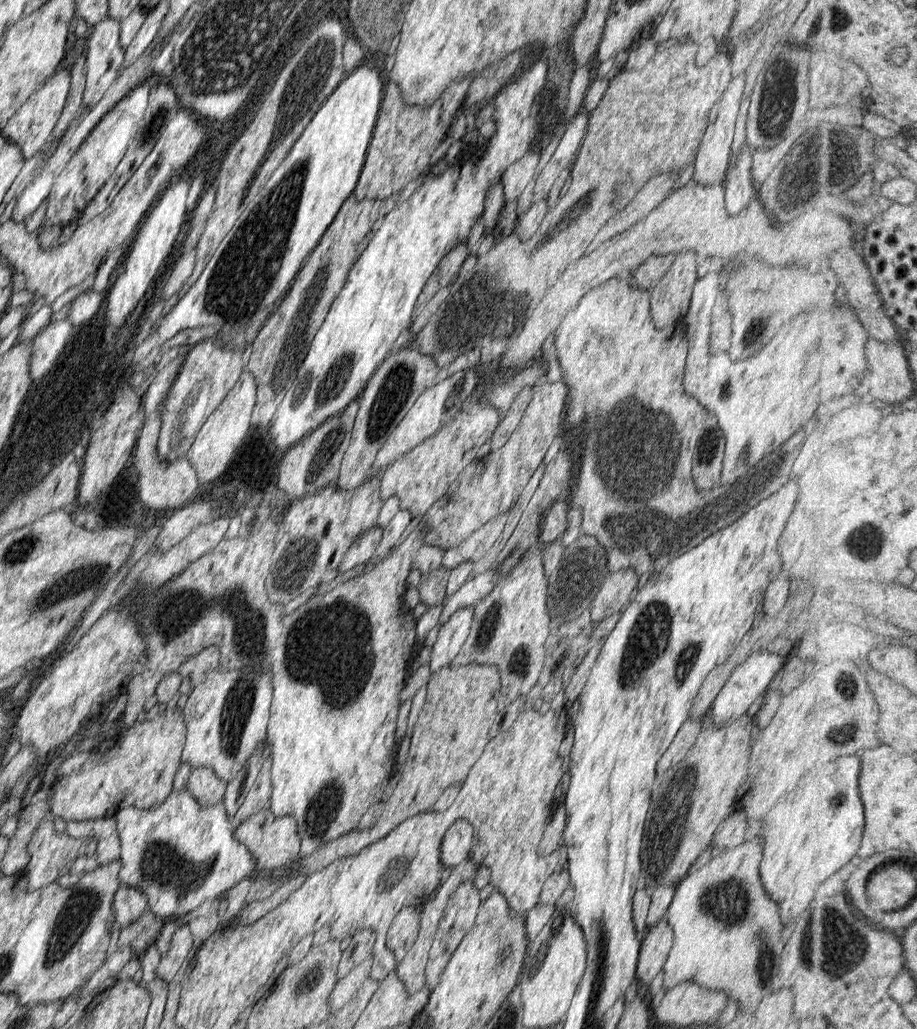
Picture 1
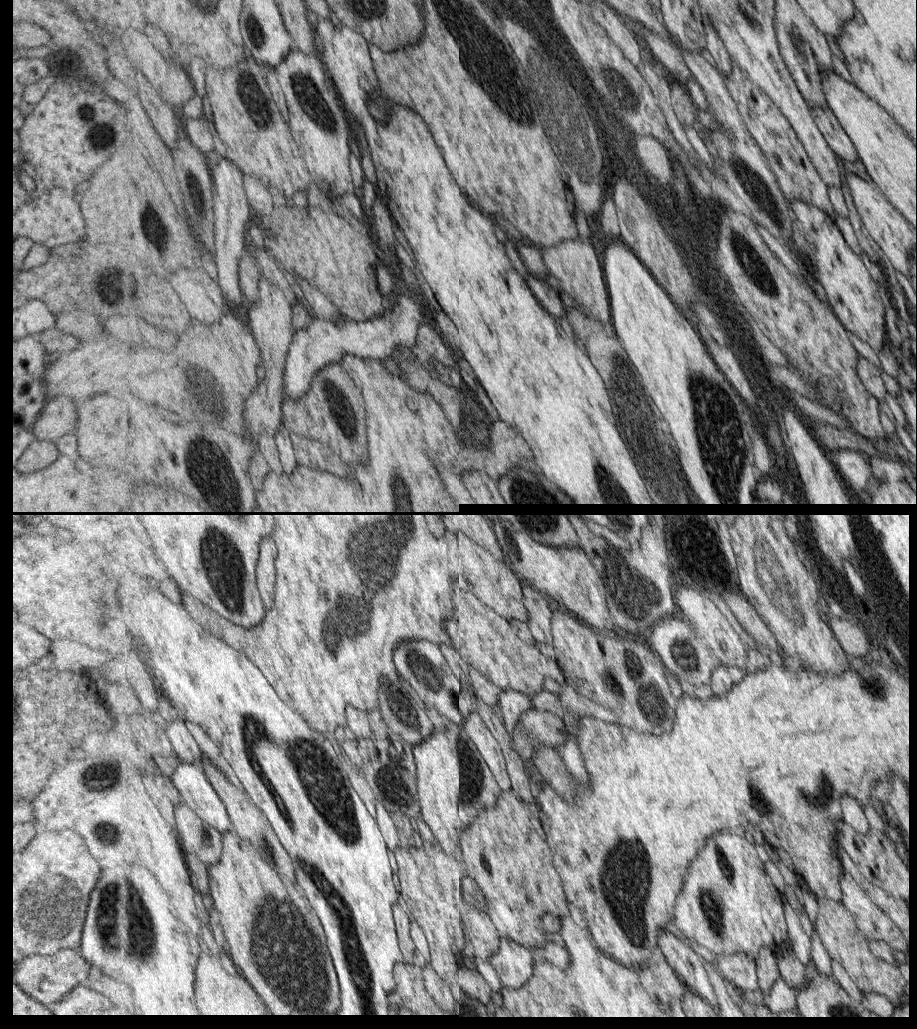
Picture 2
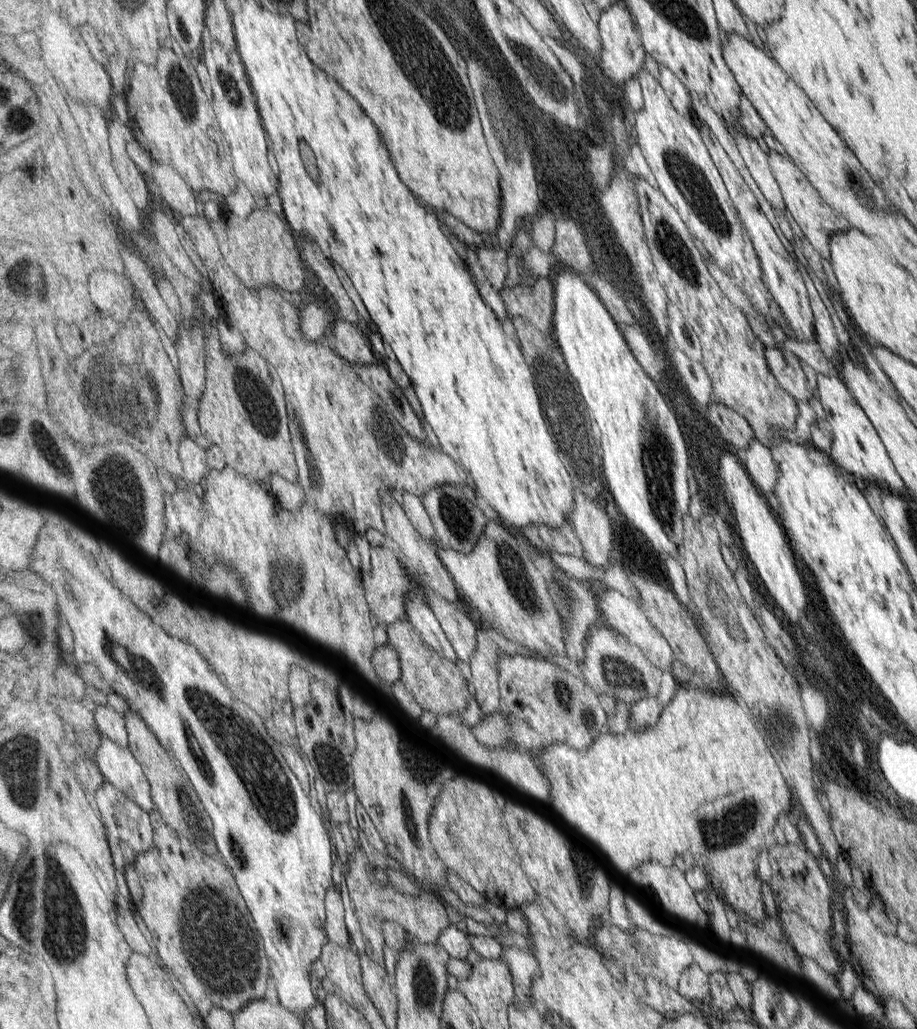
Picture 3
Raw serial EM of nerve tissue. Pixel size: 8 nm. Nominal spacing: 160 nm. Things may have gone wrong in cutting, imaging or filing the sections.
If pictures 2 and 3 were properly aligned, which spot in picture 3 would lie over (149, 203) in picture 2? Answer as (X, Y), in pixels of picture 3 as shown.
(61, 185)

